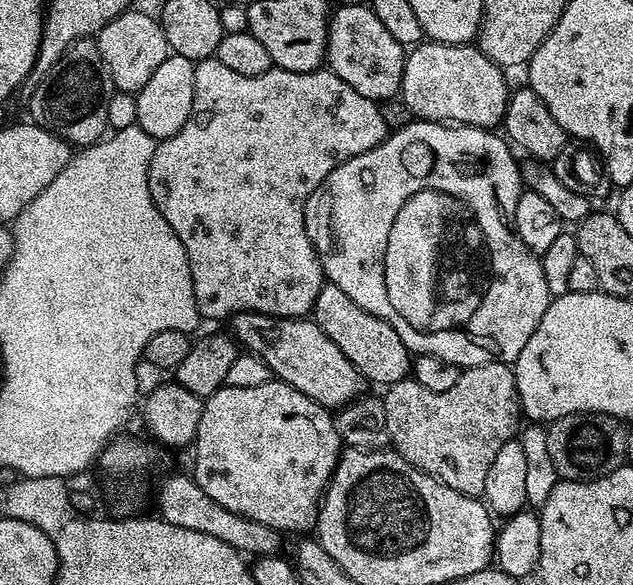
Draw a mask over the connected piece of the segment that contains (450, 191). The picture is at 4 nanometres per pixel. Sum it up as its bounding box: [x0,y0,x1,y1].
[304,119,550,367]

